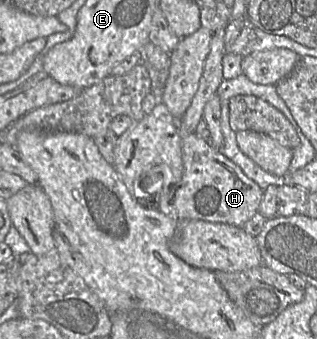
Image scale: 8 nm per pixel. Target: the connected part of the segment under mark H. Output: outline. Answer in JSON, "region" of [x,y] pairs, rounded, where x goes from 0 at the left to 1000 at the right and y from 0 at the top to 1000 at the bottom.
{"region":[[[615,392],[574,404],[571,419],[577,516],[552,552],[539,546],[539,566],[530,555],[524,558],[492,617],[555,649],[640,649],[751,670],[767,667],[804,628],[817,625],[833,560],[782,525],[751,487]]]}

